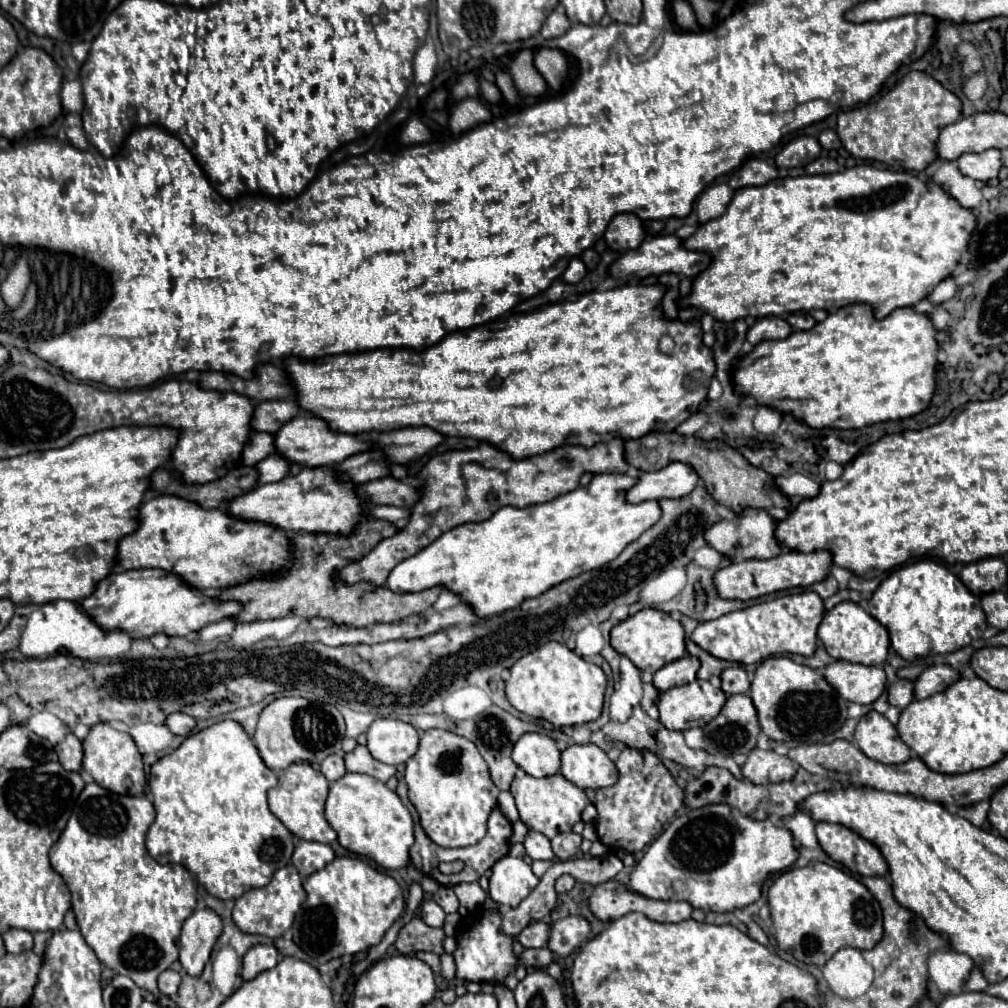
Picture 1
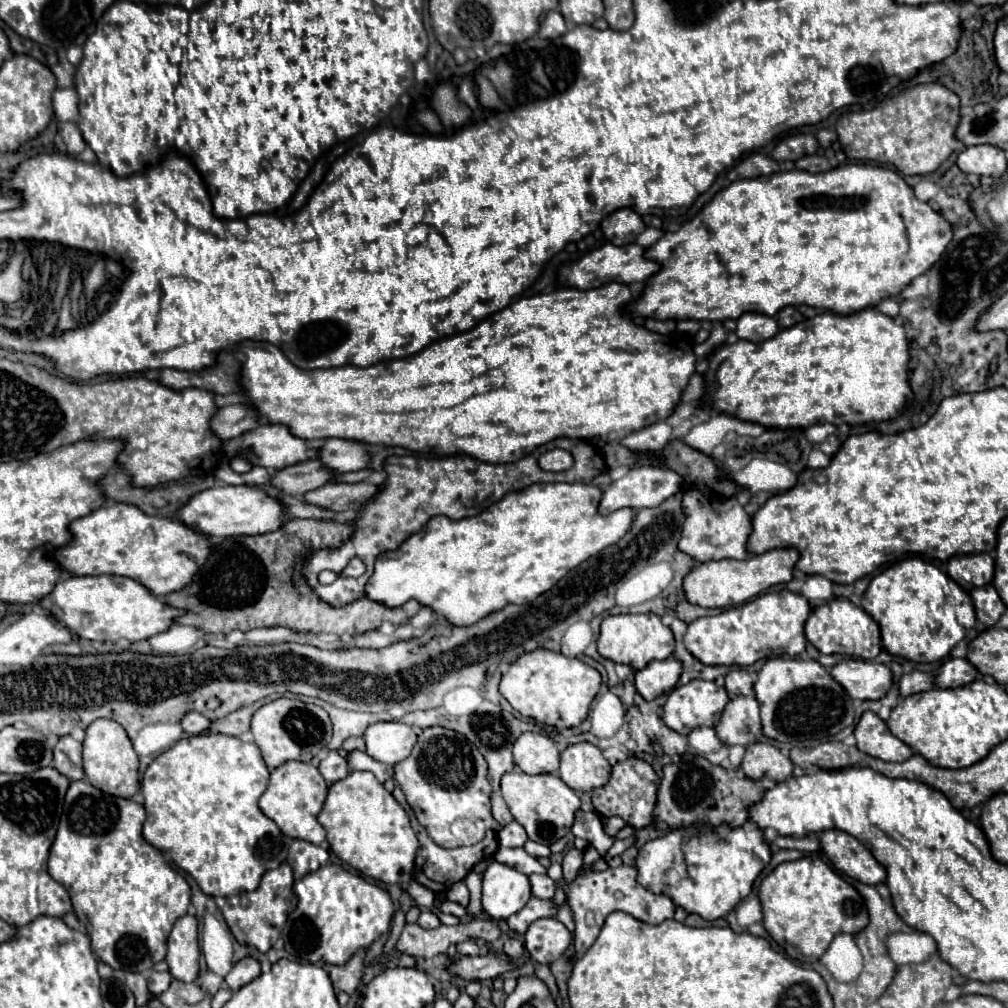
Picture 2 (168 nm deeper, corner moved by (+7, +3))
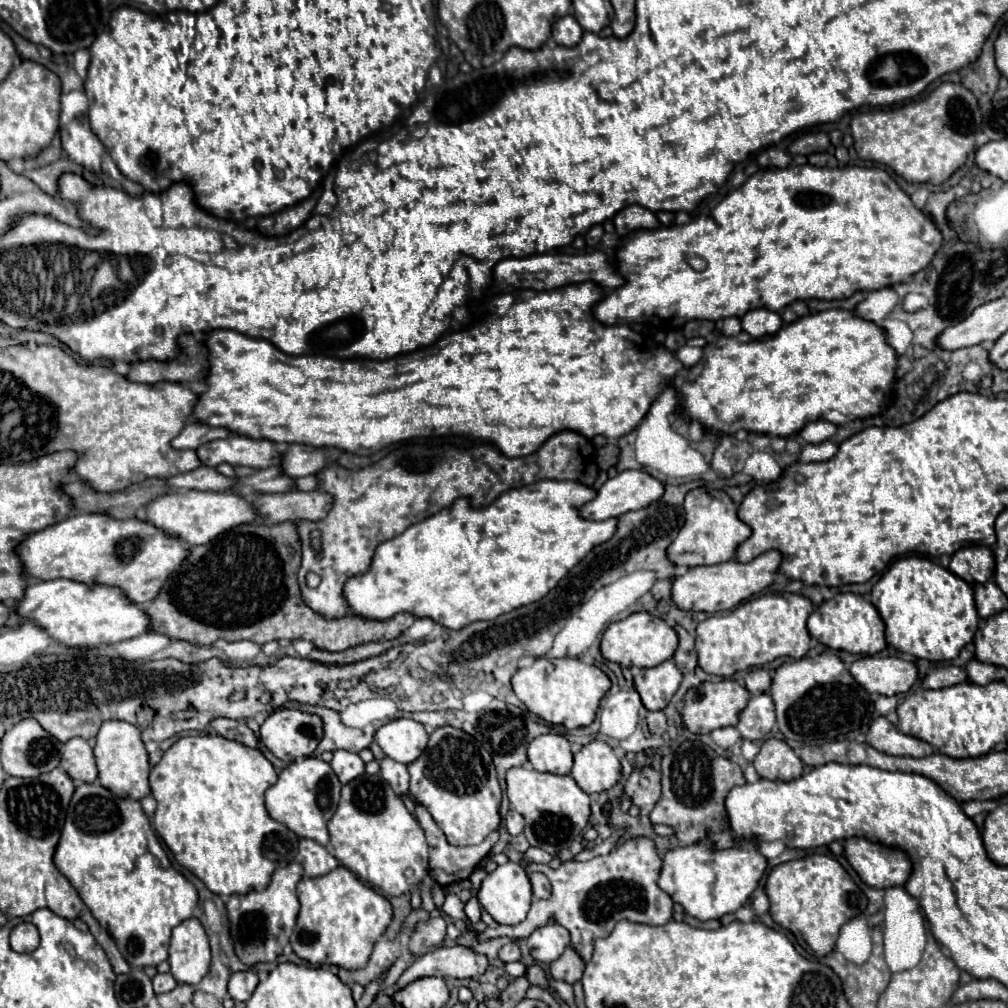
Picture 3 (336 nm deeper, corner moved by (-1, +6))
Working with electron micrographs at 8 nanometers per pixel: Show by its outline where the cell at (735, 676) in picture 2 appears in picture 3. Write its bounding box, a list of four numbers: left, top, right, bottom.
[744,668,772,696]

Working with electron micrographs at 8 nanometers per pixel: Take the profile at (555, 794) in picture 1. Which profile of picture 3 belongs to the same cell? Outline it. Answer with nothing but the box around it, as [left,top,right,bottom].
[506,766,590,856]

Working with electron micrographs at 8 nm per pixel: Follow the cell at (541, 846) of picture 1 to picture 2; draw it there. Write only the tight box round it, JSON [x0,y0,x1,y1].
[498,821,528,847]

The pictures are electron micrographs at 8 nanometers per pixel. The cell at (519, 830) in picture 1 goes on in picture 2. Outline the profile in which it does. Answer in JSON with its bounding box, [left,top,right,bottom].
[394,729,503,847]

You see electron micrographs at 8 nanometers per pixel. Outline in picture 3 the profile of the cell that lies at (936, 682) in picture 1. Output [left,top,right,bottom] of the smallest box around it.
[966,660,1004,686]

